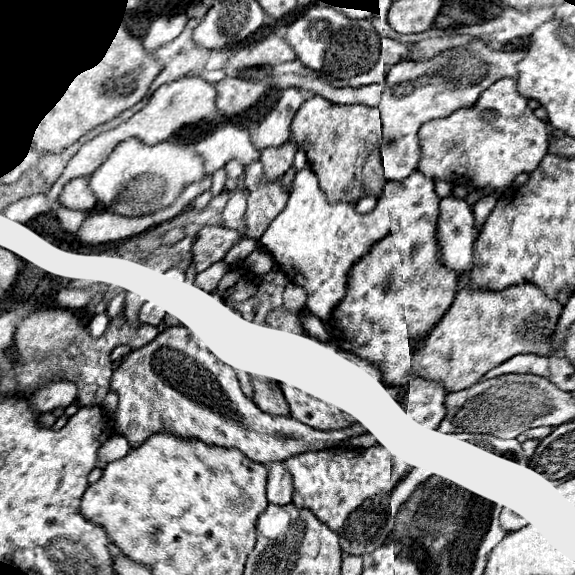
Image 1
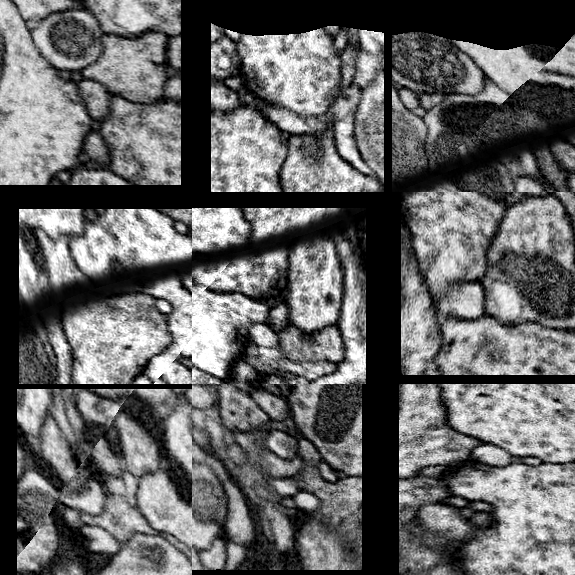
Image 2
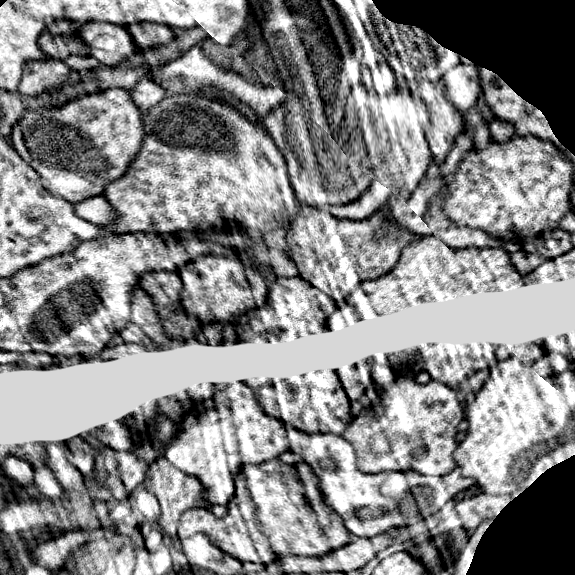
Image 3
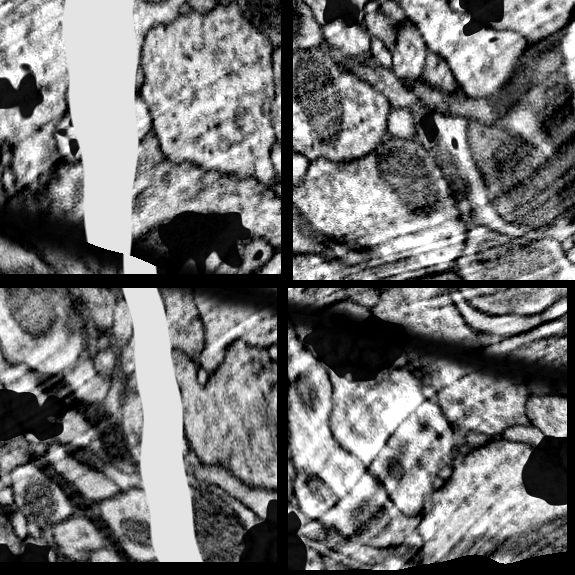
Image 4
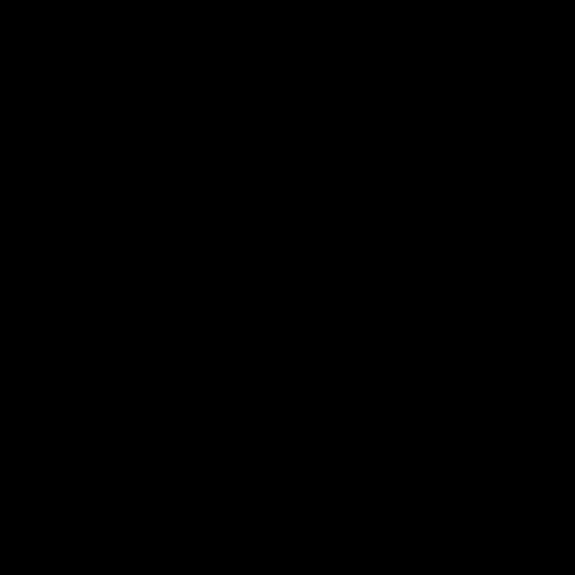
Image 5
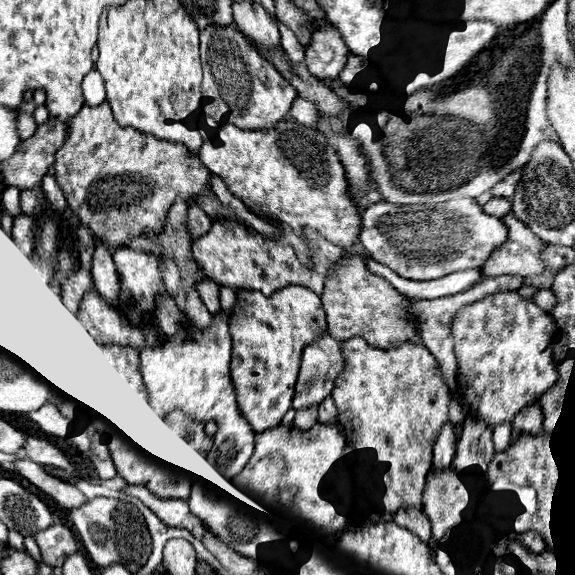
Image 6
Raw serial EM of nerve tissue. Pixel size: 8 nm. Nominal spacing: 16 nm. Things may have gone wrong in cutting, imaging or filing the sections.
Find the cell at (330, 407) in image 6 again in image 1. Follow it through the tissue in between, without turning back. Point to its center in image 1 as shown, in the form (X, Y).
(481, 208)

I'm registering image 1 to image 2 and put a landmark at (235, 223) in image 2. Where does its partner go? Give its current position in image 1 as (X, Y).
(507, 273)

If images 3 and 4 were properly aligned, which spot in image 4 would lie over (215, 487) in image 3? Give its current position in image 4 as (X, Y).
(211, 347)

